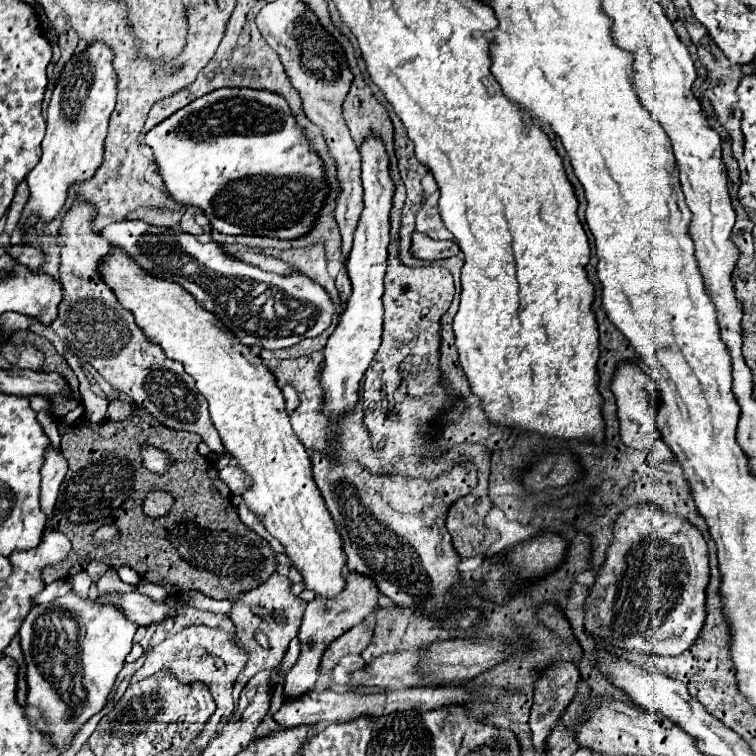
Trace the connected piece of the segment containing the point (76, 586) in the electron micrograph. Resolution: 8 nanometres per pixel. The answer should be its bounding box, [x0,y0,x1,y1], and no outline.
[69,570,92,597]

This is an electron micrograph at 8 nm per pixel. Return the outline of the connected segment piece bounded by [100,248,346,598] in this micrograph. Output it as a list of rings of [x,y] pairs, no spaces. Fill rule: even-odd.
[[[112,248],[112,252],[102,264],[100,274],[104,276],[104,282],[108,282],[108,286],[116,292],[120,304],[124,304],[134,314],[136,324],[144,330],[144,334],[152,342],[158,342],[168,358],[182,362],[186,372],[196,380],[196,390],[208,400],[212,424],[216,426],[226,452],[232,456],[236,466],[250,478],[250,488],[242,494],[248,510],[254,512],[264,524],[264,528],[270,532],[270,536],[284,546],[284,554],[290,558],[290,562],[302,576],[304,590],[312,590],[316,592],[316,596],[326,598],[338,596],[346,586],[344,542],[332,522],[332,516],[324,504],[320,490],[316,488],[310,454],[296,438],[296,434],[292,434],[288,412],[284,410],[284,396],[276,384],[274,374],[262,364],[258,356],[250,352],[246,344],[232,336],[230,330],[222,326],[222,322],[212,312],[204,310],[180,284],[148,274],[122,250]]]

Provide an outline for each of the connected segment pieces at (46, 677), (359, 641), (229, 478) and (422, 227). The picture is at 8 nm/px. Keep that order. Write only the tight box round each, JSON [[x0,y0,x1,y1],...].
[[20,592,136,750],[320,622,372,676],[220,464,248,496],[416,192,454,240]]

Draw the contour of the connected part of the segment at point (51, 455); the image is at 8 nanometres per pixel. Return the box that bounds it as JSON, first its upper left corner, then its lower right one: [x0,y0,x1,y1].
[40,448,68,520]

